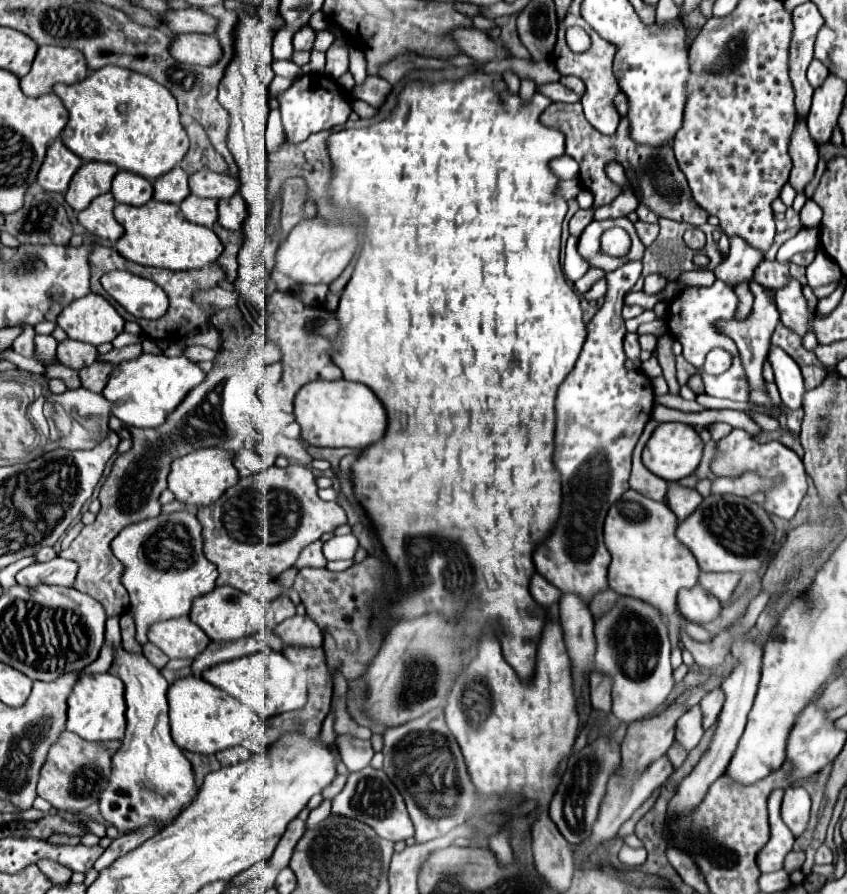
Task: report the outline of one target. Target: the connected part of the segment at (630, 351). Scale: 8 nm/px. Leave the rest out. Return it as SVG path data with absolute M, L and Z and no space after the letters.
M627 333L627 337L625 337L625 355L627 355L627 359L631 359L633 363L635 363L635 367L639 369L641 367L641 359L639 359L639 343L637 343L637 333Z

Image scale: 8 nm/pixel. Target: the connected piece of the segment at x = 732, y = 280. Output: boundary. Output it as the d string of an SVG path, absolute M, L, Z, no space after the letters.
M739 235L729 237L729 243L731 243L731 253L715 269L717 279L727 281L727 285L735 285L739 281L749 281L755 265L759 265L759 261L763 261L763 253L757 247L749 245Z

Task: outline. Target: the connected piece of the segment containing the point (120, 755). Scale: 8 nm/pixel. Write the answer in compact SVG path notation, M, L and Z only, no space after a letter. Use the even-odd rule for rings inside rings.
M113 647L113 663L111 671L125 683L125 701L127 701L127 731L121 749L113 755L113 773L107 789L99 795L99 807L105 823L115 825L121 833L133 831L137 827L143 827L147 823L171 823L197 795L195 791L195 779L191 763L183 757L181 749L171 739L171 727L169 727L169 703L167 703L167 691L169 683L161 675L161 671L149 663L145 655L135 655L131 651L125 651L123 647Z

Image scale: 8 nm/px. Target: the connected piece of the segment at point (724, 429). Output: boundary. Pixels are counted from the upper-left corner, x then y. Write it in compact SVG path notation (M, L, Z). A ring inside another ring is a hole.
M715 423L715 425L709 427L709 433L711 433L711 439L713 439L713 441L719 441L719 439L723 439L725 435L729 435L731 429L733 429L733 427L727 425L727 423Z

